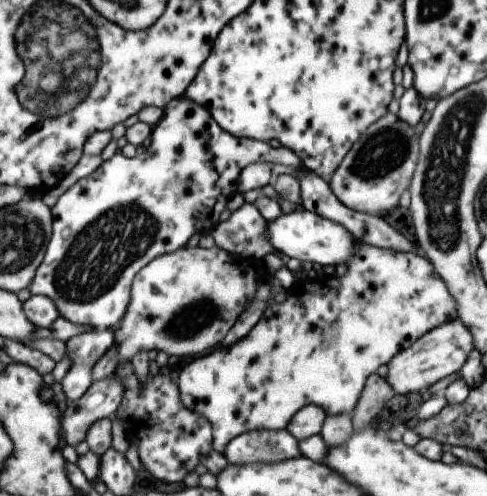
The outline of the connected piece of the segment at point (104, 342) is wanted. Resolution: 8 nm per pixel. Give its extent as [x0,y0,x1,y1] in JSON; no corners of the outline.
[58,328,113,400]

